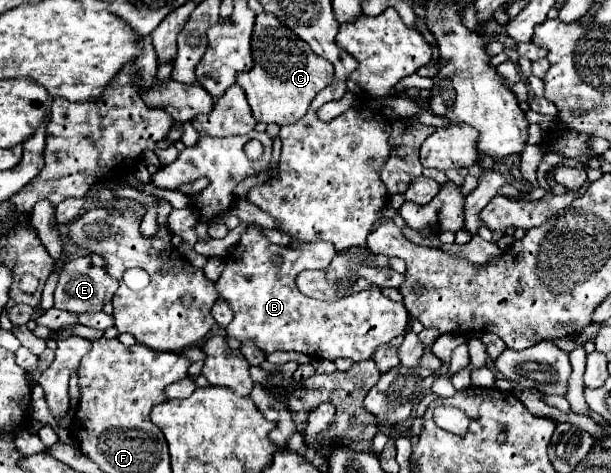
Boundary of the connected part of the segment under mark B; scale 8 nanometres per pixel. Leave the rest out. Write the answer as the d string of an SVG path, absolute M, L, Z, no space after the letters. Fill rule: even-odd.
M250 225L238 245L226 257L226 267L216 281L216 289L234 311L232 323L226 327L228 337L254 341L260 351L298 351L320 359L348 357L364 361L374 355L378 345L402 335L408 327L408 311L382 295L372 285L364 291L338 297L336 301L318 301L306 297L296 287L298 273L306 269L326 269L336 255L330 243L312 243L296 249L272 245L260 235L262 227Z

